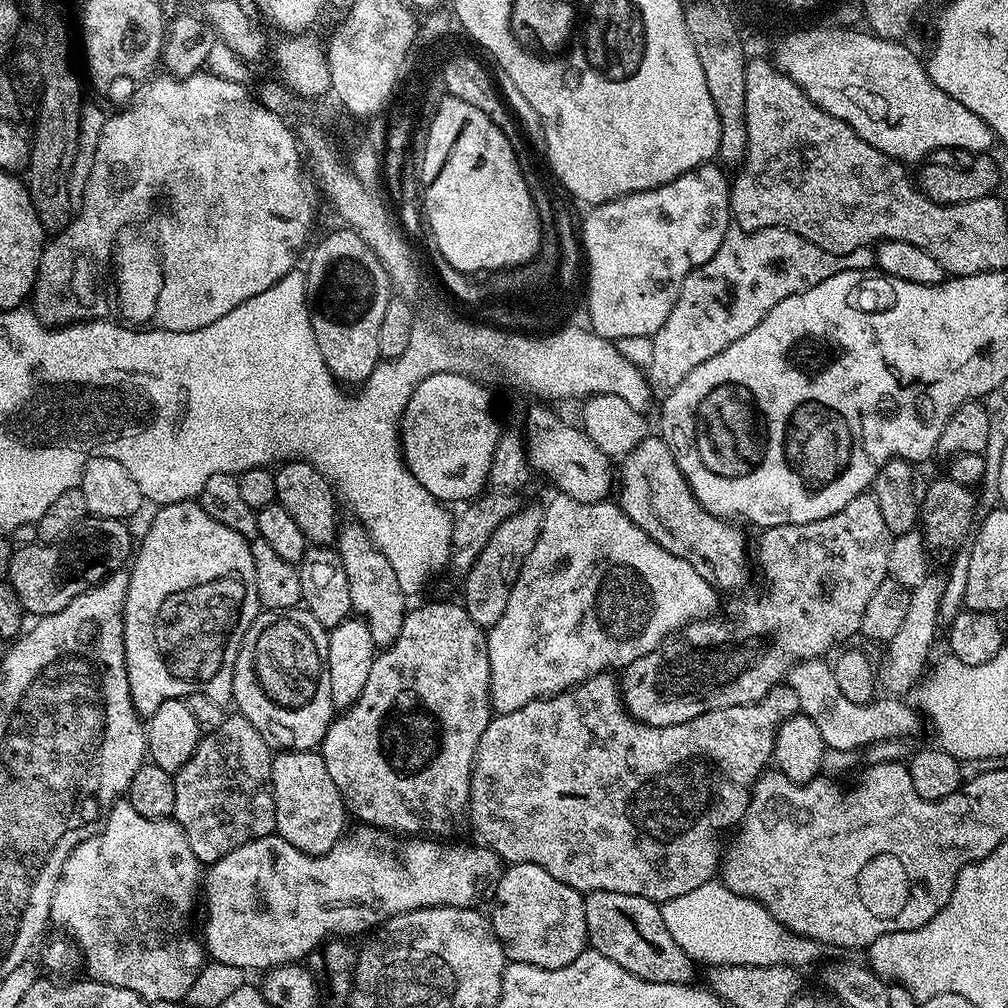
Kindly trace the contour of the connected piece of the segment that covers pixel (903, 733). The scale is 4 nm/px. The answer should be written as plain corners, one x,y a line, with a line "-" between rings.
827,659
801,660
792,667
786,677
787,683
798,694
800,712
818,726
818,734
822,734
825,748
856,752
863,750
875,740
895,740
912,736
920,728
921,713
903,704
900,698
873,699
871,704
850,702
842,690
838,690
838,682
834,679
834,670

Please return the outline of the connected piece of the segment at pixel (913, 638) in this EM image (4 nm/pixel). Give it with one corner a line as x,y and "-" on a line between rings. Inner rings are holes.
929,574
922,584
917,588
909,591
910,610
906,610
906,619
902,621
902,627
899,628
898,634
887,641
884,652
884,661
878,664
878,684
881,689
884,688
888,694
904,694
925,675
924,666
928,662
928,654
932,650
932,642
936,638
936,628
940,624
938,618
938,606
942,606
942,594
946,590
944,576
938,574

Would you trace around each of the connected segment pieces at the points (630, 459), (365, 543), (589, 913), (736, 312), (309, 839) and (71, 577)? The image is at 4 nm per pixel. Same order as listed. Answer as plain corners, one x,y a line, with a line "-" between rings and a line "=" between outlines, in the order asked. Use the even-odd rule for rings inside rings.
659,435
645,436
634,450
630,450
618,464
618,503
620,509
662,550
670,550
682,562
690,562
713,588
740,588
748,572
744,563
750,560
750,544
744,541
743,527
710,514
698,501
688,480
678,470
670,446
=
341,523
334,541
335,550
342,558
342,567
346,569
346,579
350,581
350,602
355,615
366,622
373,642
377,646
387,646
398,638
398,630
402,630
410,604
404,601
407,600
406,593
398,586
398,574
394,574
394,566
390,566
386,554
374,546
363,524
351,523
=
610,890
589,892
584,896
586,910
586,934
591,951
610,958
610,962
618,962
622,970
642,978
646,982
666,982
667,984
692,984
695,981
697,965
691,956
674,942
670,930
666,930
664,919
660,913
661,905
650,898
642,898
634,894
618,894
=
729,227
722,246
718,246
718,254
686,277
670,310
670,318
666,318
651,337
654,360
646,369
646,375
653,393
672,392
694,366
702,366
702,362
722,354
722,350
738,342
742,334
750,334
782,298
802,294
802,290
810,290
810,286
818,286
818,282
826,282
826,278
834,278
839,272
866,272
875,268
876,253
871,247
856,248
850,254
839,256
822,250
822,246
814,246
814,242
794,234
789,228
746,232
=
280,750
273,755
272,758
272,797
274,798
274,806
276,807
276,832
282,838
286,838
286,842
290,842
290,846
294,846
296,851
304,852
307,856
325,856
330,849
336,845
338,841
345,835
344,816
346,817
346,809
342,794
338,794
338,786
334,786
334,782
330,778
329,772
326,770
326,762
319,751
309,750
307,752
294,752
291,750
=
87,517
70,539
55,544
31,542
32,544
22,548
17,547
12,554
7,581
18,594
24,610
34,618
57,613
58,610
65,609
78,594
96,587
105,577
123,569
134,552
134,540
132,544
128,526
125,521
121,520

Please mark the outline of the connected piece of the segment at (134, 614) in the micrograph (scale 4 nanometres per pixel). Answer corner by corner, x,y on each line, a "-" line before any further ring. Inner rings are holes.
183,500
173,504
165,504
155,509
156,517
148,524
144,532
144,541
139,541
134,552
134,559
128,572
128,589
126,590
126,602
124,603
124,658
126,660
126,678
130,684
130,698
134,710
140,717
147,718
162,706
167,700
179,700
187,698
190,694
206,694
214,702
228,706
233,703
232,691
234,690
234,662
238,662
238,650
242,646
242,638
246,638
246,630
255,622
262,609
258,598
258,586
254,582
254,558
252,557
252,545
242,538
230,526
222,526
202,510
202,506
196,500

